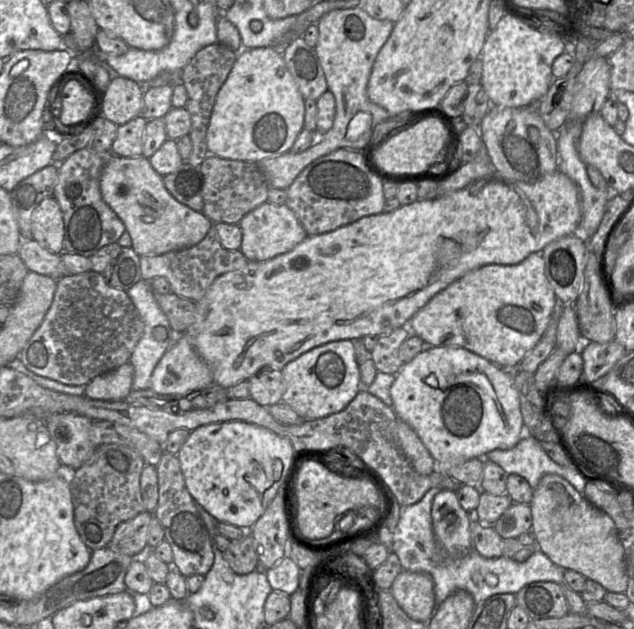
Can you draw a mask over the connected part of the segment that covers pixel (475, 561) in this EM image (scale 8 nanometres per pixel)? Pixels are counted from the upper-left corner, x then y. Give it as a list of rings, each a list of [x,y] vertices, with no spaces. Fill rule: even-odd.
[[[436,487],[431,488],[418,502],[400,507],[399,521],[392,541],[392,552],[398,556],[403,570],[431,575],[434,583],[435,610],[457,590],[470,593],[476,607],[477,604],[496,594],[516,595],[524,586],[533,582],[562,583],[567,569],[554,564],[541,550],[537,550],[521,563],[504,556],[484,558],[474,549],[463,557],[449,555],[436,540],[432,528],[432,501],[440,490]]]

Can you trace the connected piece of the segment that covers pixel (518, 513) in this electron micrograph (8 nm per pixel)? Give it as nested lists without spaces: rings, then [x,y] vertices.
[[[512,503],[493,524],[502,539],[518,538],[531,529],[532,513],[529,504]]]

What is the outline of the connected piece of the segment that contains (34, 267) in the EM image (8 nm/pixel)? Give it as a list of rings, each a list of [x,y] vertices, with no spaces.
[[[20,235],[18,254],[29,271],[55,280],[67,274],[61,256],[43,248],[34,239],[22,239]]]

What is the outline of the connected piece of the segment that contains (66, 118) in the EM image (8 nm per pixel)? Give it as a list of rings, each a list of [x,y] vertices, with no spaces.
[[[69,80],[62,89],[60,121],[64,125],[82,121],[89,113],[92,96],[77,80]]]

